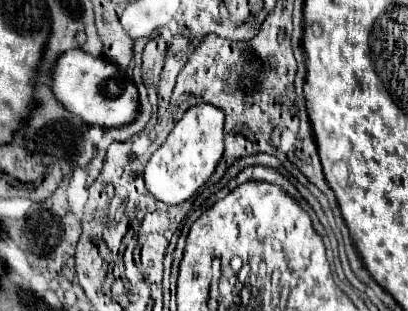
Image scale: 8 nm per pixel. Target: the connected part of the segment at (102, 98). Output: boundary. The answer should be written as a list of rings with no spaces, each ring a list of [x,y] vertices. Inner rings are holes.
[[[71,49],[63,53],[53,69],[51,69],[51,91],[55,99],[73,115],[81,117],[87,125],[97,125],[103,129],[121,127],[131,123],[137,117],[137,89],[127,77],[127,73],[121,73],[117,65],[111,65],[109,61],[101,57],[93,57],[81,49]]]

